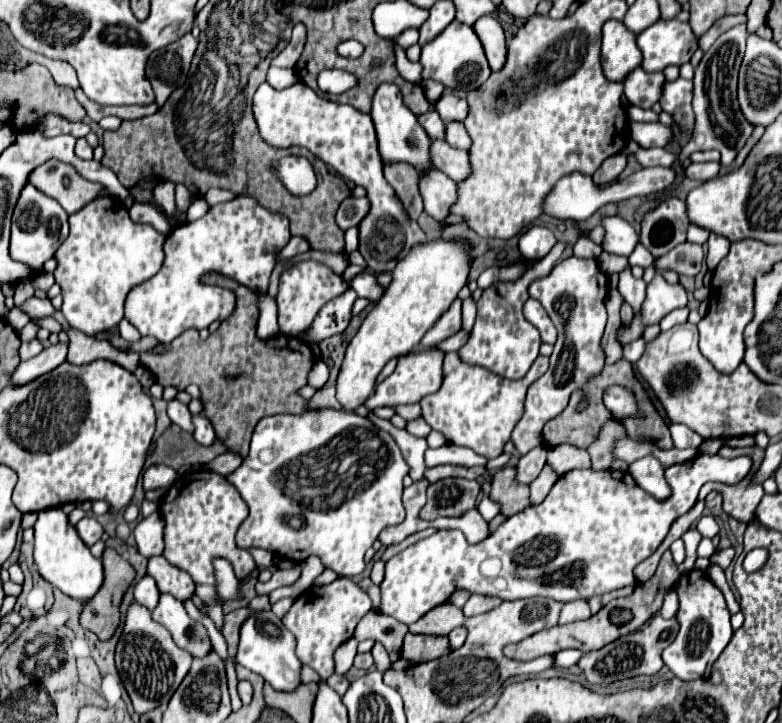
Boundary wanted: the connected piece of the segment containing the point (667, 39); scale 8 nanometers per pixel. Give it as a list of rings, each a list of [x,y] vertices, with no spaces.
[[[660,19],[638,35],[638,47],[644,55],[642,69],[648,73],[664,71],[670,65],[684,65],[698,49],[698,37],[688,23],[678,19]]]

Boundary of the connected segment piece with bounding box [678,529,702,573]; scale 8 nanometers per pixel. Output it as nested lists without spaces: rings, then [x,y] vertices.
[[[690,529],[690,531],[686,531],[686,533],[682,535],[682,541],[684,541],[684,545],[686,545],[686,559],[684,559],[684,563],[678,565],[678,571],[680,571],[680,573],[686,573],[686,571],[694,569],[694,563],[696,563],[696,559],[698,559],[696,549],[698,549],[698,545],[700,545],[700,541],[702,541],[702,535],[700,535],[696,529]]]

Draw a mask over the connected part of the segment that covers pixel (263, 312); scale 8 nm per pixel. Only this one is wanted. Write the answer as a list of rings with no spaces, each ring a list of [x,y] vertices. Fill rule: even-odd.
[[[258,295],[260,299],[260,319],[258,319],[258,339],[270,339],[278,333],[276,321],[276,301],[270,295]]]

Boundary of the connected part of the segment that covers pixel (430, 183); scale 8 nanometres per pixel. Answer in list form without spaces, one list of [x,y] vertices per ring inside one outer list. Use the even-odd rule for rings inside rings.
[[[440,171],[420,175],[420,193],[424,199],[424,211],[436,221],[444,221],[450,215],[452,203],[456,203],[456,181]]]

